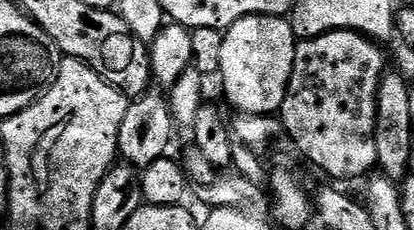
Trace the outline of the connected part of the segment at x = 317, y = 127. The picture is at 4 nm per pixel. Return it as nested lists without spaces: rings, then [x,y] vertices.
[[[350,29],[330,32],[300,40],[295,46],[293,75],[283,100],[281,120],[291,141],[320,169],[331,177],[366,178],[377,165],[375,146],[375,96],[379,79],[385,72],[383,53],[374,40]]]

